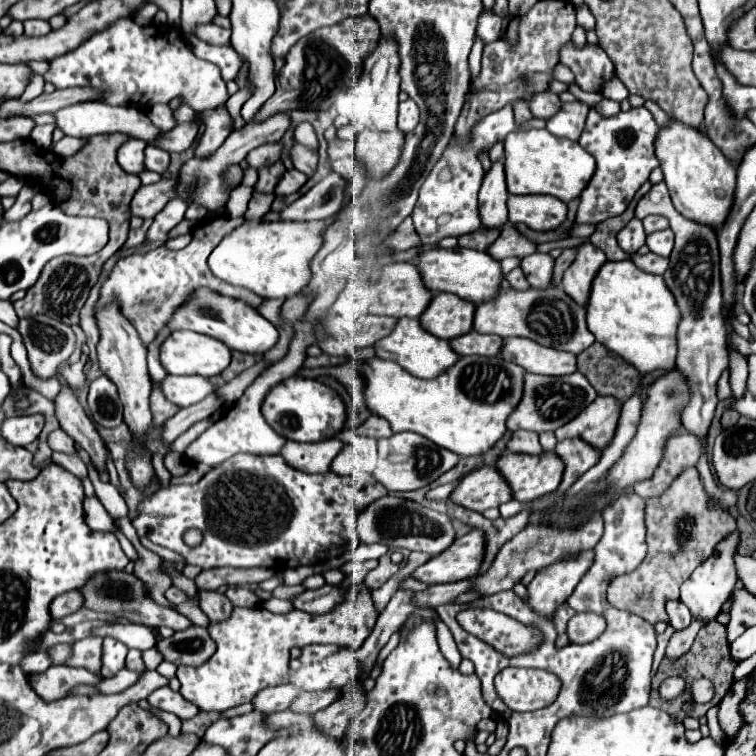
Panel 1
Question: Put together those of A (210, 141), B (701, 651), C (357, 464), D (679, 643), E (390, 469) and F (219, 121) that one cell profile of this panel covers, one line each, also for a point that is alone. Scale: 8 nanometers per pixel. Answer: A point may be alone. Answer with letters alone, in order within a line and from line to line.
A F
B
C
D
E

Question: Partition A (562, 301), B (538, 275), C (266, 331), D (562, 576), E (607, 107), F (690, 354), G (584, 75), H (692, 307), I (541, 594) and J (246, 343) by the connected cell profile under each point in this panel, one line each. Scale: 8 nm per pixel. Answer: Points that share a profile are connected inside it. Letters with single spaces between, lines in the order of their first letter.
A
B
C J
D I
E
F H
G

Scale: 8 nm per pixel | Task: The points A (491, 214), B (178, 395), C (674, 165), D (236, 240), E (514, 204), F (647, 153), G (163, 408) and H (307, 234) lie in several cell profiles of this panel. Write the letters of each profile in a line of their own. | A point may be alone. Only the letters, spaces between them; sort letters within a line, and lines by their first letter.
A
B
C
D H
E
F
G

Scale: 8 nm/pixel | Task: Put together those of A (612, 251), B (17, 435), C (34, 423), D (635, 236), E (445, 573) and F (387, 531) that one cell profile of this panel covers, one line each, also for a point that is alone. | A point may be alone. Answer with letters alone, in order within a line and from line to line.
A
B C
D
E
F

